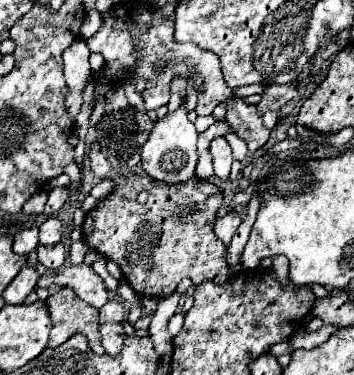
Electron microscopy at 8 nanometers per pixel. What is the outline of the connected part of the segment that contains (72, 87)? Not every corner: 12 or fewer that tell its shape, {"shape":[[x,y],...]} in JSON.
{"shape":[[75,41],[65,53],[69,87],[65,109],[75,121],[93,75],[87,43]]}

